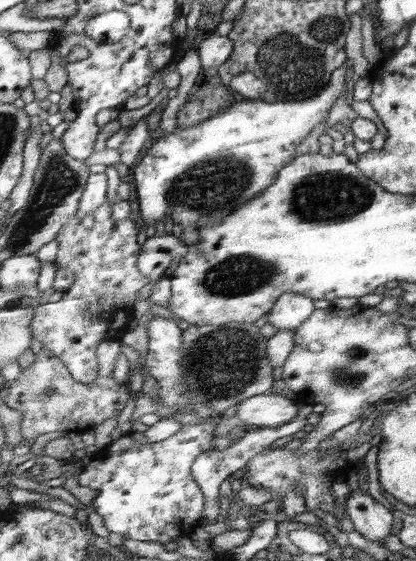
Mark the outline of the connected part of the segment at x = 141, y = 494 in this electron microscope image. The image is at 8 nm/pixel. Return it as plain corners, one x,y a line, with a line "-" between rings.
185,424
171,438
161,442
148,442
144,433
123,434
108,447
98,450
78,476
81,487
92,488
97,495
91,501
95,512
103,518
109,532
122,534
124,539
165,544
177,536
191,536
201,525
201,513
205,509
205,496
191,476
191,466
199,454
213,450
215,424

